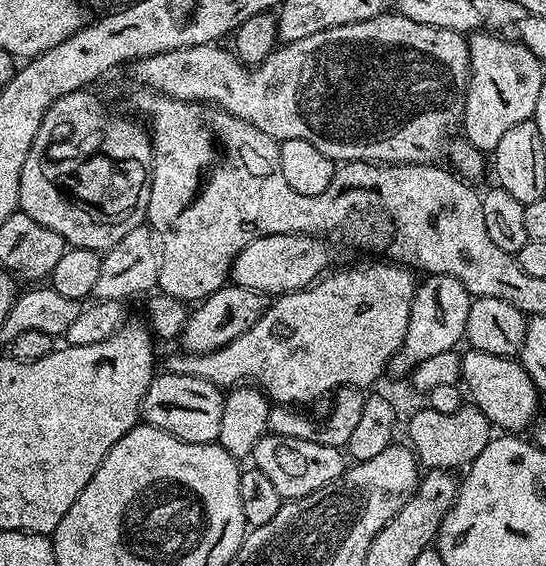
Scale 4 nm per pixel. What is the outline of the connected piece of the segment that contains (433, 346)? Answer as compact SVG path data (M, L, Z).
M426 276L422 284L413 292L411 318L408 320L407 335L404 342L390 361L390 372L405 373L425 359L442 354L443 351L454 350L457 343L464 340L467 314L472 297L466 288L453 276Z

